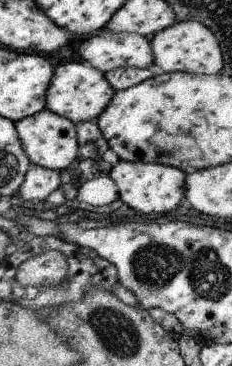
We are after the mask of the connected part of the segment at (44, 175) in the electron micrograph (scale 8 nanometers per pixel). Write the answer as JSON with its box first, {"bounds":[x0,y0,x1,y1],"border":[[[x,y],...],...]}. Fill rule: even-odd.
{"bounds":[18,164,60,202],"border":[[[32,164],[19,186],[18,194],[24,201],[45,202],[56,190],[60,190],[57,171]]]}

